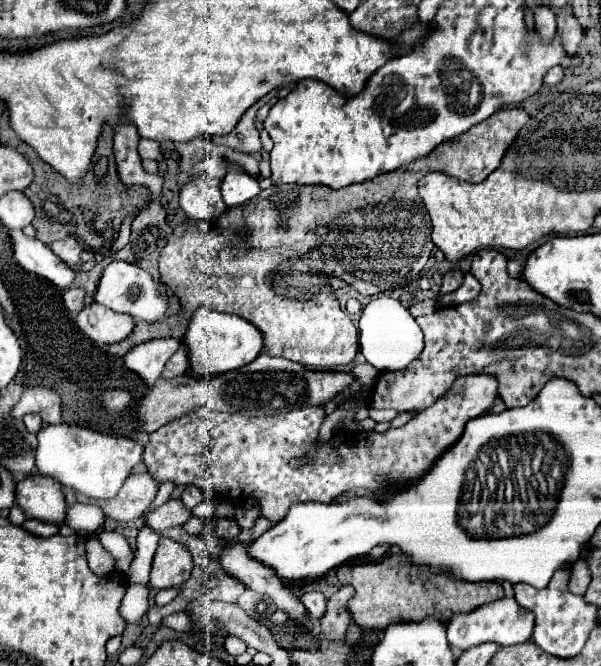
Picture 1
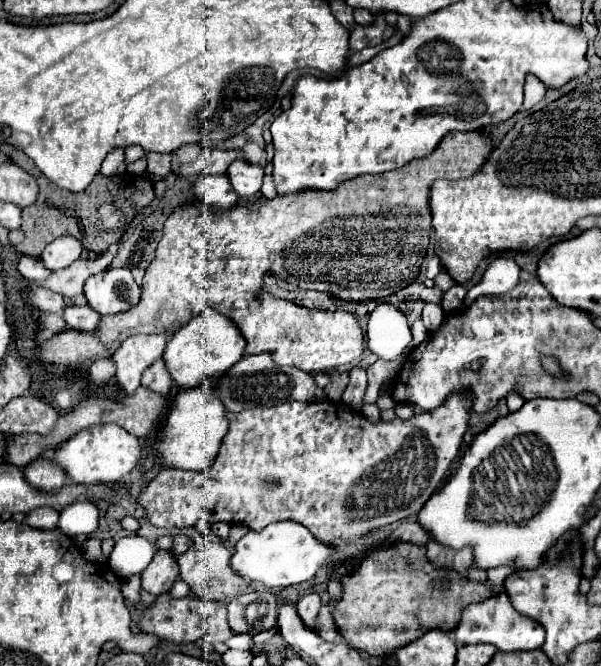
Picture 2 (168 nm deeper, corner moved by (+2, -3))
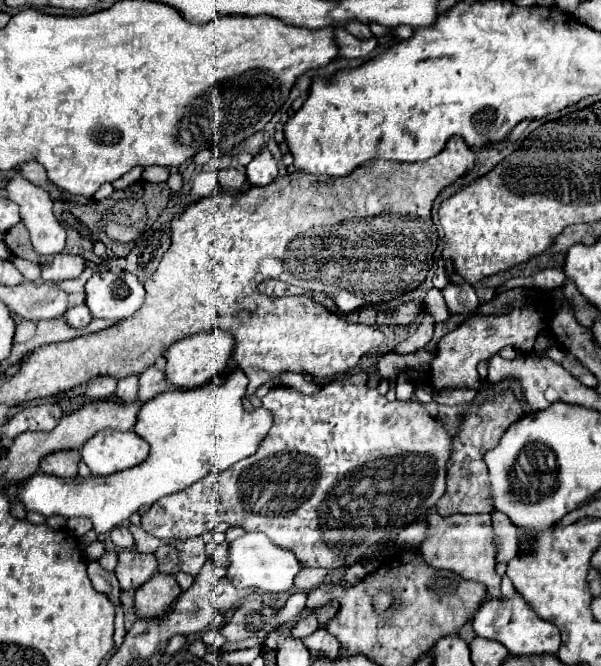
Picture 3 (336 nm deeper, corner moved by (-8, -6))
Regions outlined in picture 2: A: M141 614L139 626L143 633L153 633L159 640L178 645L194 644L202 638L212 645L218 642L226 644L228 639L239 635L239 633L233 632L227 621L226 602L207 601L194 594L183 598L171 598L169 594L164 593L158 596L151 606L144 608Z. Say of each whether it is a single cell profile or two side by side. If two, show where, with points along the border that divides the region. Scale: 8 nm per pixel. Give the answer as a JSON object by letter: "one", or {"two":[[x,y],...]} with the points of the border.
{"A":"one"}

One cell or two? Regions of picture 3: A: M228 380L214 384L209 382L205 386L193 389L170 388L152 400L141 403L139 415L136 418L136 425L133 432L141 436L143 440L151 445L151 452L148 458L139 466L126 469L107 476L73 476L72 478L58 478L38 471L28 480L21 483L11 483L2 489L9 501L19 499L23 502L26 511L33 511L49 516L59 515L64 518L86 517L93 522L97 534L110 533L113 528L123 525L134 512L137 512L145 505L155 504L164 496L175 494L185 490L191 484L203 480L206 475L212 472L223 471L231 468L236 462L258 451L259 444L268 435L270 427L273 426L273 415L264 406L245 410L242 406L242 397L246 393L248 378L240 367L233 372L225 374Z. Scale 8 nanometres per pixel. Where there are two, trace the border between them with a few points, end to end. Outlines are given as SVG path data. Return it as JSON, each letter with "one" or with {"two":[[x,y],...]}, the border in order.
{"A":"one"}

